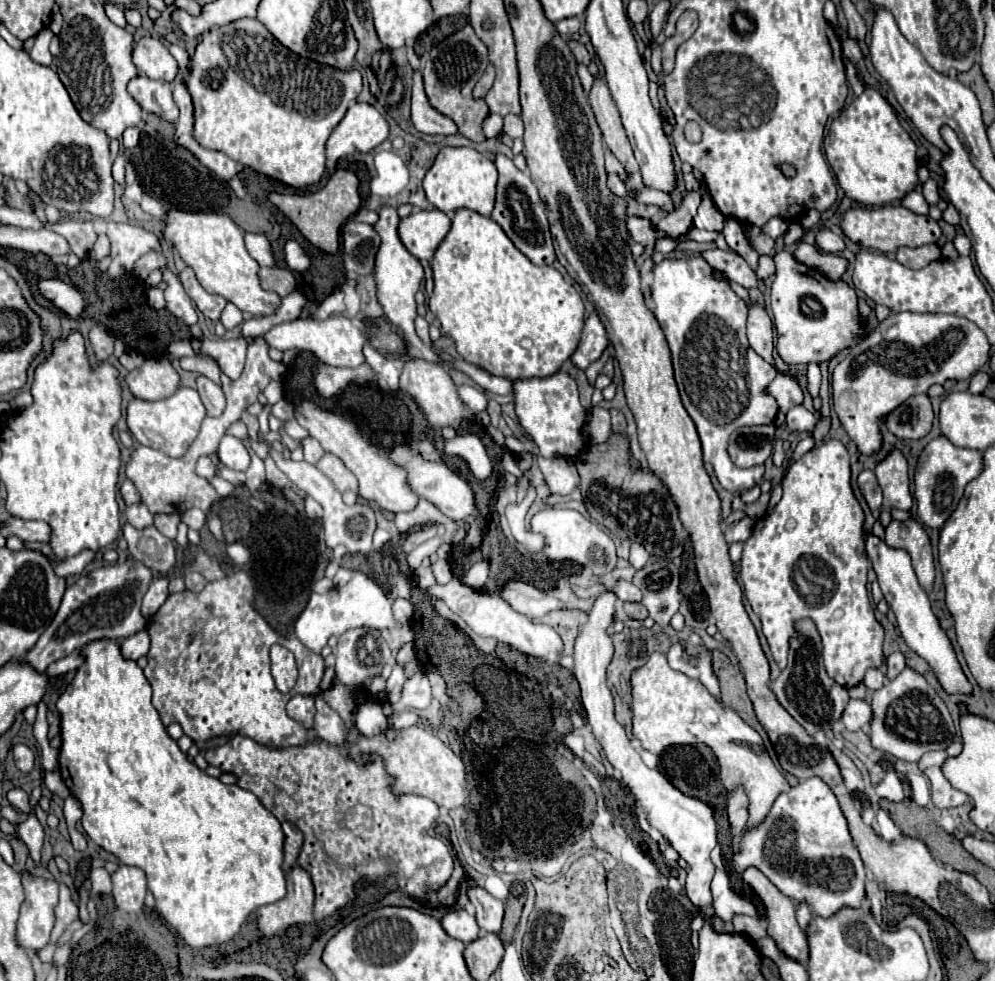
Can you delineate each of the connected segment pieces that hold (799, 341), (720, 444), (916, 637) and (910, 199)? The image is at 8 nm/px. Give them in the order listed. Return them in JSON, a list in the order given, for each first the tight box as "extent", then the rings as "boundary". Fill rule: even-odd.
[{"extent":[771,241,863,365],"boundary":[[[803,241],[797,243],[793,255],[783,249],[773,257],[777,267],[771,287],[771,311],[777,329],[775,349],[787,365],[821,363],[859,341],[863,325],[857,321],[857,295],[853,287],[837,281],[847,269],[843,257],[827,255]]]},{"extent":[651,255,777,493],"boundary":[[[695,255],[663,259],[657,263],[653,267],[651,283],[655,303],[653,313],[671,347],[675,381],[683,405],[701,437],[703,461],[713,465],[719,483],[727,491],[743,493],[761,483],[765,467],[735,467],[727,455],[727,439],[737,427],[773,423],[777,403],[773,397],[763,395],[763,389],[777,371],[747,343],[747,303],[737,297],[725,281],[715,281],[711,271],[707,261]]]},{"extent":[865,535,973,695],"boundary":[[[867,535],[865,543],[867,543],[867,553],[871,557],[873,569],[877,573],[879,587],[885,595],[885,601],[889,603],[889,607],[893,609],[893,613],[897,617],[897,625],[899,625],[901,637],[907,643],[907,647],[931,665],[931,669],[935,671],[935,677],[937,677],[937,681],[945,693],[949,693],[949,695],[971,695],[973,687],[967,681],[967,677],[965,677],[965,673],[957,661],[951,639],[941,629],[939,619],[931,609],[927,593],[923,591],[923,587],[917,581],[917,575],[911,567],[911,557],[901,549],[887,547],[885,541],[881,541],[879,537],[873,537],[873,535]]]},{"extent":[901,185,929,215],"boundary":[[[921,185],[915,191],[911,191],[909,195],[905,195],[903,201],[901,201],[901,205],[907,207],[907,209],[911,209],[917,215],[927,215],[927,211],[929,211],[929,205],[927,205],[927,201],[921,195]]]}]

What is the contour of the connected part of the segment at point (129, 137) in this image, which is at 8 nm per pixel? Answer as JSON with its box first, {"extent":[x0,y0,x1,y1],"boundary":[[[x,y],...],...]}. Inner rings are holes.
{"extent":[123,127,141,149],"boundary":[[[131,127],[131,129],[127,129],[125,133],[123,133],[123,145],[127,147],[127,149],[133,149],[135,145],[139,144],[141,135],[141,127]]]}

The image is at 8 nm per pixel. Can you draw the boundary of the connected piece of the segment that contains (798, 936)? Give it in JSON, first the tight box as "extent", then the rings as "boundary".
{"extent":[743,869,809,963],"boundary":[[[747,869],[743,881],[761,897],[767,915],[767,935],[777,943],[779,953],[793,961],[807,963],[809,947],[805,933],[795,919],[793,901],[787,899],[759,869]]]}

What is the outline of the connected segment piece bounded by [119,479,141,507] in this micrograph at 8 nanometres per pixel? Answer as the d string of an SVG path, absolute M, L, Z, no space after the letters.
M127 479L123 485L121 485L121 497L123 497L123 501L125 501L125 505L129 507L129 505L133 505L133 503L139 503L141 499L139 499L139 493L137 493L137 489L135 489L135 485Z

